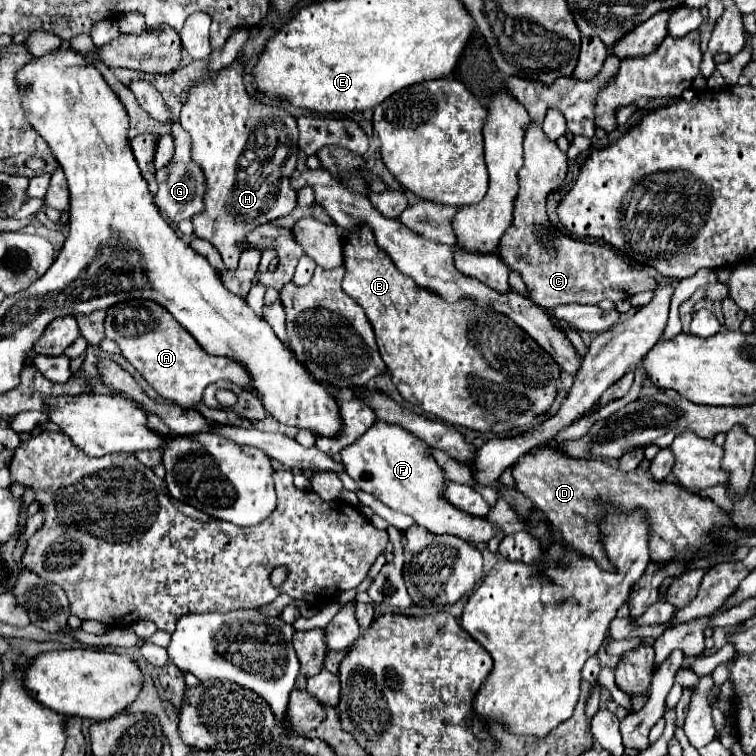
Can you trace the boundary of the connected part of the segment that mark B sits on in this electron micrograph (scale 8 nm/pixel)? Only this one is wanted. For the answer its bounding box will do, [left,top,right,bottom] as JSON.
[342,226,560,434]

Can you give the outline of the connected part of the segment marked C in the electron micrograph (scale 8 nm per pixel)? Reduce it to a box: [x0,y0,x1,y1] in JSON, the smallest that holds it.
[500,124,656,310]

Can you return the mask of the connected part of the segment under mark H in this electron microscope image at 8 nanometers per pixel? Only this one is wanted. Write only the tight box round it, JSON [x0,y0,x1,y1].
[180,60,298,270]

